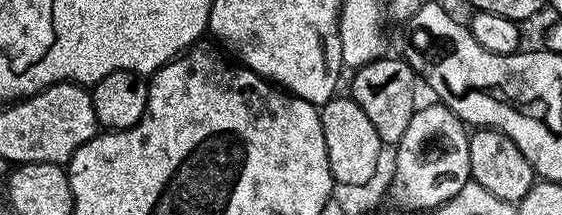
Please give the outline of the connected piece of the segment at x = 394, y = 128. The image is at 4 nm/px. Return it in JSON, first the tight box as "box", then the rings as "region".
{"box":[350,55,418,147],"region":[[[385,55],[380,60],[357,68],[351,74],[353,75],[352,90],[350,90],[352,100],[358,103],[358,107],[362,107],[362,111],[366,111],[370,123],[374,123],[374,131],[378,131],[381,142],[388,147],[400,144],[402,135],[406,135],[406,127],[410,127],[410,119],[418,108],[416,73],[409,67],[407,61],[399,56],[396,57]]]}

